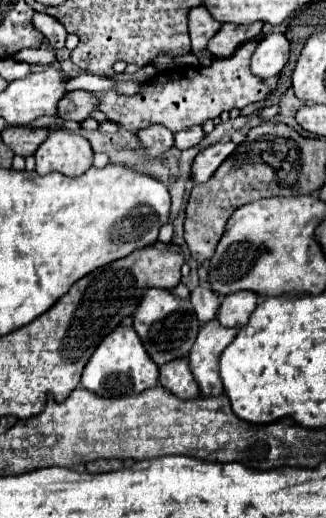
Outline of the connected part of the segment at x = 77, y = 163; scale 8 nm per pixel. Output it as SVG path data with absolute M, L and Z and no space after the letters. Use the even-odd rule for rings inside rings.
M66 129L52 131L34 153L38 175L52 171L78 177L92 167L92 147L88 139Z

